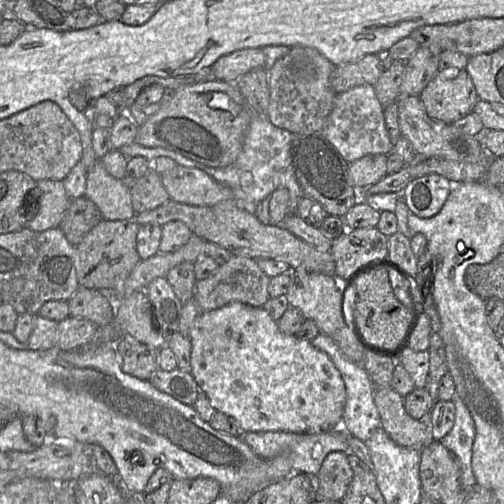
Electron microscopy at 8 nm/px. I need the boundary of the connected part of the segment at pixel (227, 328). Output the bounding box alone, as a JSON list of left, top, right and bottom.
[190,302,346,433]

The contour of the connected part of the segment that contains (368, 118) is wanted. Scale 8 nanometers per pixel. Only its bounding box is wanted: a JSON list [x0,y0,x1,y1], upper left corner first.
[322,84,394,163]

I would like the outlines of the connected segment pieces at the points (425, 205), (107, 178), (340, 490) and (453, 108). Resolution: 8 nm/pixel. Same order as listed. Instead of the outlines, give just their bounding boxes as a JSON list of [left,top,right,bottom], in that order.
[[402,174,454,218],[85,159,136,220],[314,453,354,501],[420,69,479,124]]

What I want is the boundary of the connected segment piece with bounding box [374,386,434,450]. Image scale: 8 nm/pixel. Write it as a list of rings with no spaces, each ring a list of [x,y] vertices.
[[[374,386],[381,427],[396,444],[422,450],[434,441],[430,427],[425,420],[416,420],[406,412],[404,398],[392,387]]]

